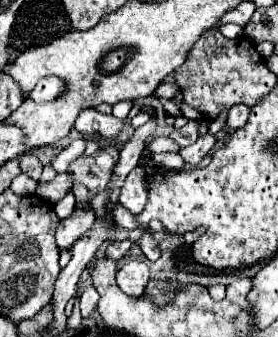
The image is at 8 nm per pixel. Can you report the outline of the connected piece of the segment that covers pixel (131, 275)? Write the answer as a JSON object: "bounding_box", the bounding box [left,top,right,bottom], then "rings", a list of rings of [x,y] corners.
{"bounding_box":[117,260,149,298],"rings":[[[129,260],[117,270],[117,284],[127,296],[139,298],[145,292],[147,282],[149,282],[149,268],[141,260]]]}

